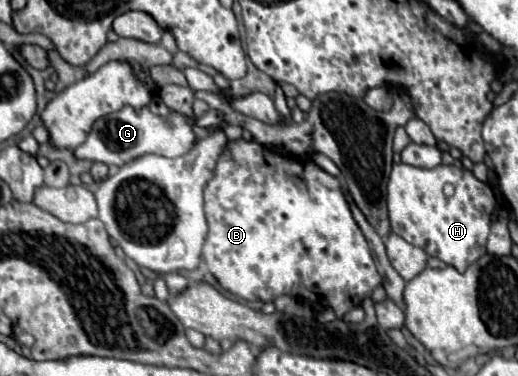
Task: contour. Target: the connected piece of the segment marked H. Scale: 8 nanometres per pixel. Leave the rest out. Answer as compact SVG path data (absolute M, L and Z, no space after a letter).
M395 164L387 186L387 208L395 234L459 272L467 270L487 252L485 244L495 202L489 186L479 182L469 170L443 164L431 170Z

